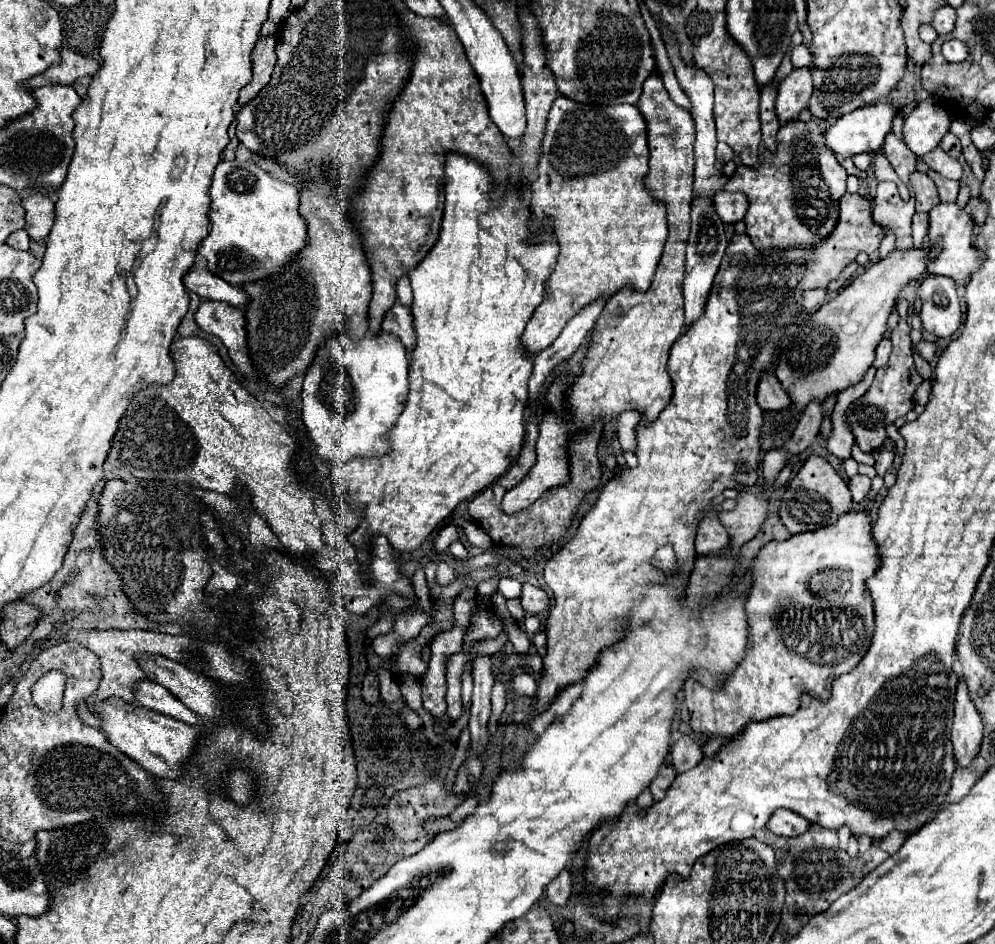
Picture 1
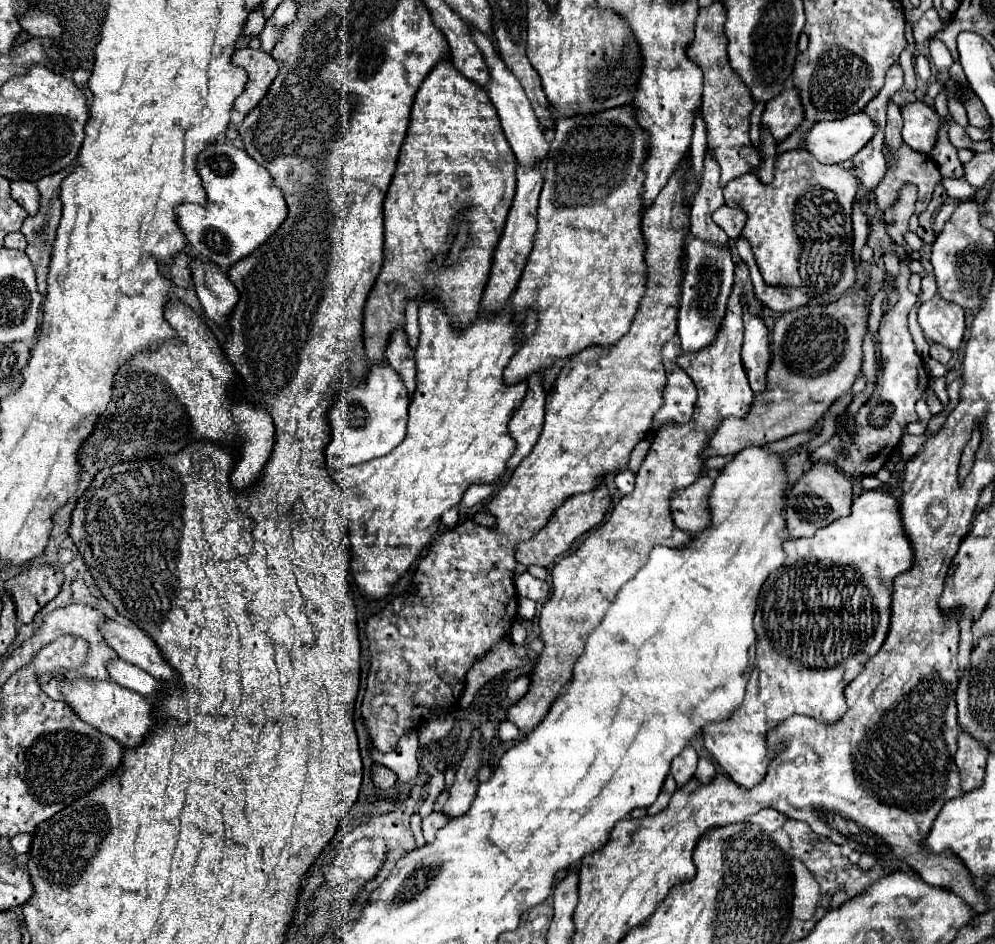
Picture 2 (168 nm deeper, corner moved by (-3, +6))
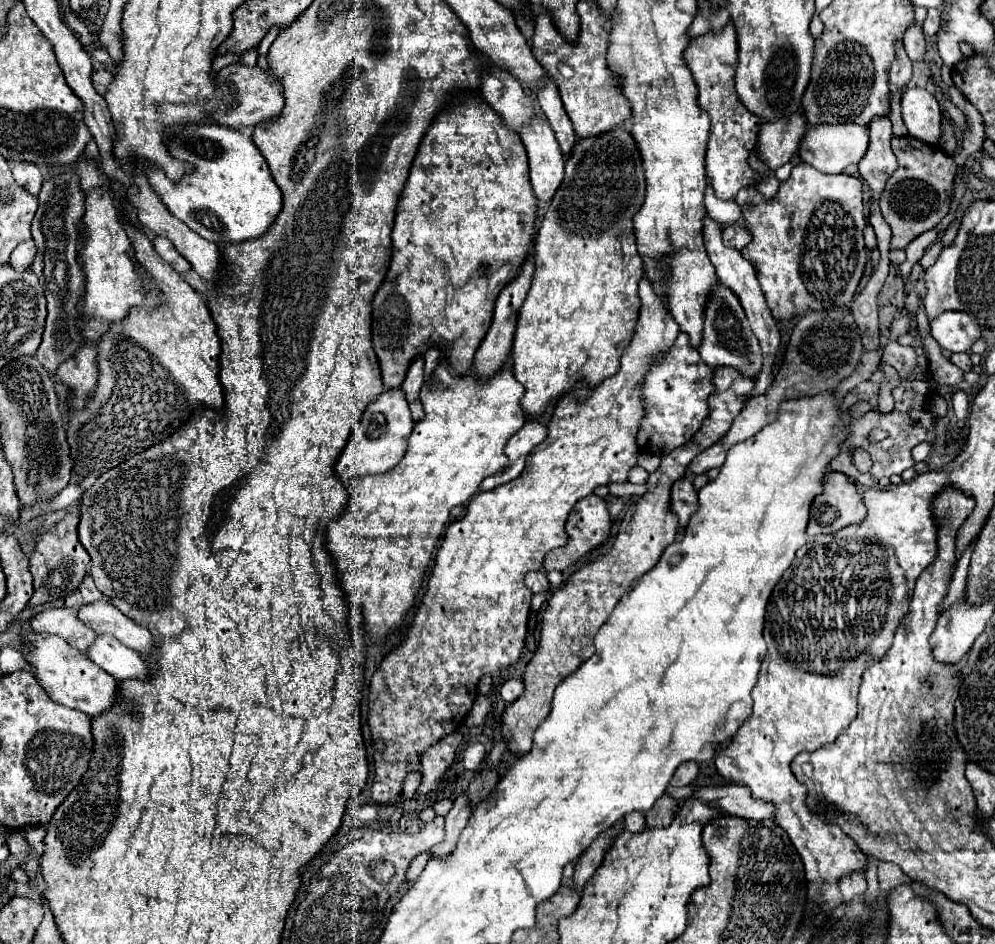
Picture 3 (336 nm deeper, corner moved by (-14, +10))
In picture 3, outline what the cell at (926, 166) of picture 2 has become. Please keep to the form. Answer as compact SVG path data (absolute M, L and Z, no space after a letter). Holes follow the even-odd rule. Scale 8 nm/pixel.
M910 136L892 138L892 150L898 158L898 168L890 176L882 192L880 210L884 220L892 228L890 250L904 250L916 236L938 226L940 220L946 216L952 198L952 180L956 174L956 162L940 148L918 142L916 138Z

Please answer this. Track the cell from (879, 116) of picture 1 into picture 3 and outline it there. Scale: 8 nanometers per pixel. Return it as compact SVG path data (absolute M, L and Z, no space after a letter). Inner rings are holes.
M852 122L846 124L822 124L822 126L814 126L806 132L806 136L800 142L800 158L802 162L808 162L810 166L814 166L816 170L824 172L824 174L840 174L844 172L844 168L848 164L860 162L860 158L866 152L866 146L870 142L870 134L868 134L868 126L858 126Z

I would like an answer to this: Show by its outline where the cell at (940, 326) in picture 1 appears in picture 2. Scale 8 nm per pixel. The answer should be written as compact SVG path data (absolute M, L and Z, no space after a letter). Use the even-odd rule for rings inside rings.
M933 296L919 308L919 326L923 328L923 334L929 342L957 352L965 334L963 308Z

